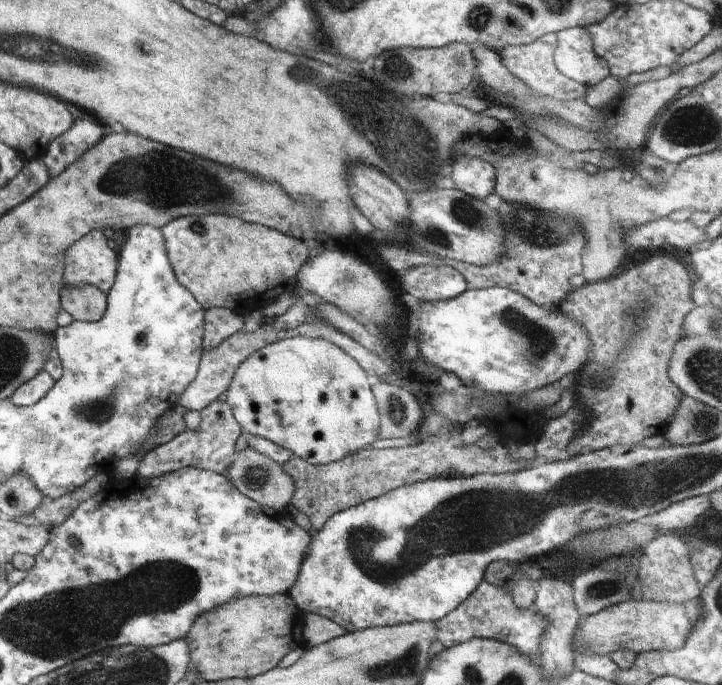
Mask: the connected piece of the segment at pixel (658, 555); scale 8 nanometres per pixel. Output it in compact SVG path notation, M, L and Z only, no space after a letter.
M657 532L656 536L642 548L639 559L641 564L641 589L644 599L685 605L687 602L699 598L701 586L697 583L689 559L690 545L690 542L683 539L681 534Z

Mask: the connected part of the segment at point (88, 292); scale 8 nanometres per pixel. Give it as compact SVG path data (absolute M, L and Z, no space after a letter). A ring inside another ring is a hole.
M63 285L61 308L70 314L74 321L97 321L107 309L107 294L97 286Z

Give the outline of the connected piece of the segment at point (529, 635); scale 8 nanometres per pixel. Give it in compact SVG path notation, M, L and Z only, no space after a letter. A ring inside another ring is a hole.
M482 581L451 613L436 622L438 635L446 648L456 646L473 638L485 638L505 642L517 648L524 656L536 660L541 658L539 640L546 623L534 606L521 609L511 597L508 586L499 587Z

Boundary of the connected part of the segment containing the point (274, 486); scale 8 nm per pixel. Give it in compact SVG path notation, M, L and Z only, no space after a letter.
M252 447L236 452L234 462L226 473L238 491L258 504L280 510L291 504L291 498L295 493L294 479L283 469L283 465Z

